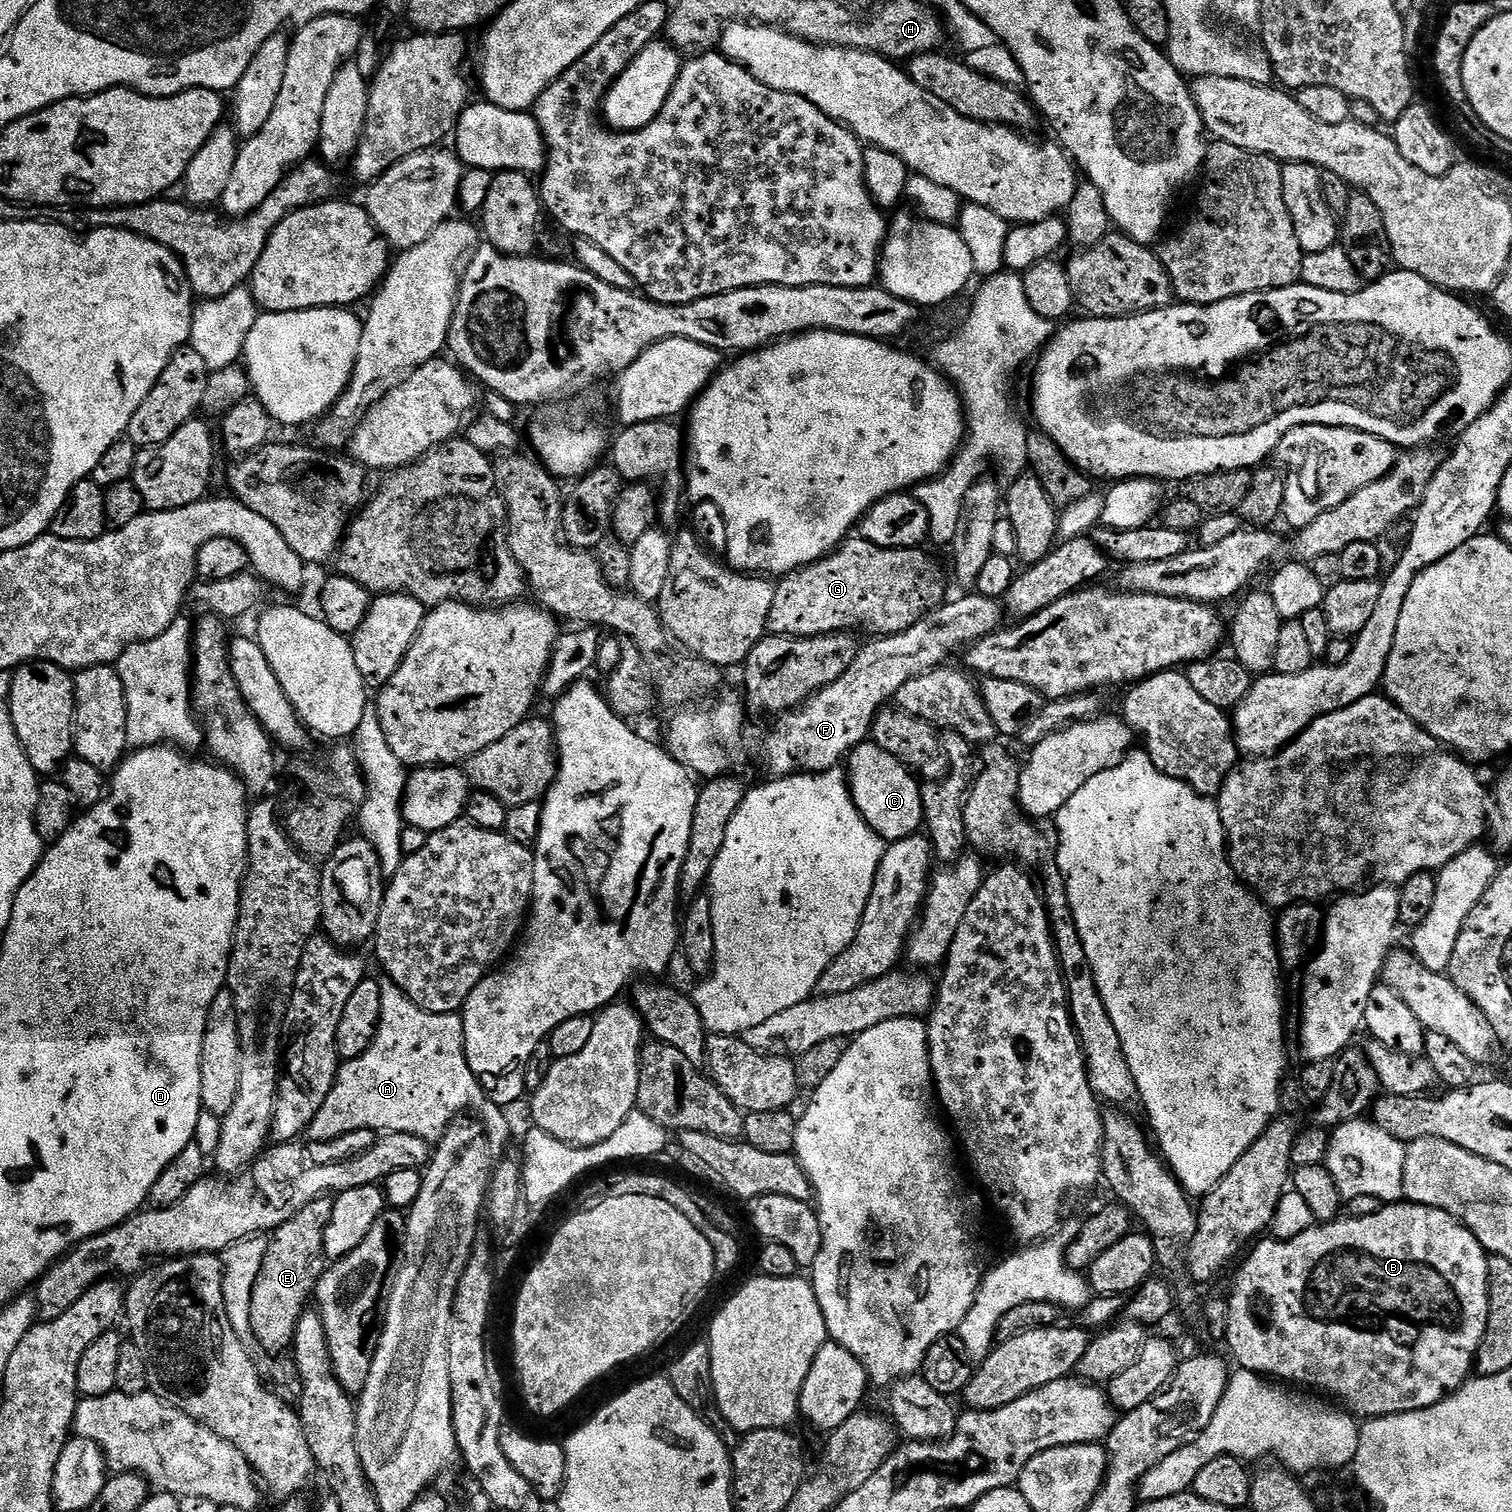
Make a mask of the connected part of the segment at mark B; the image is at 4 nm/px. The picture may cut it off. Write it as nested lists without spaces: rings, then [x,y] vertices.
[[[1401,1202],[1381,1207],[1380,1211],[1371,1212],[1368,1216],[1337,1218],[1331,1222],[1321,1223],[1319,1226],[1313,1226],[1302,1234],[1298,1234],[1298,1238],[1293,1240],[1277,1242],[1271,1238],[1264,1239],[1261,1239],[1243,1257],[1244,1265],[1236,1272],[1236,1285],[1232,1288],[1232,1296],[1227,1297],[1226,1345],[1228,1344],[1233,1358],[1240,1363],[1237,1365],[1243,1371],[1257,1372],[1259,1376],[1275,1378],[1280,1382],[1293,1380],[1296,1384],[1305,1384],[1308,1387],[1305,1389],[1315,1390],[1339,1402],[1353,1416],[1368,1420],[1418,1412],[1435,1404],[1441,1404],[1473,1375],[1476,1355],[1488,1325],[1488,1261],[1490,1256],[1484,1251],[1478,1238],[1474,1238],[1470,1229],[1464,1227],[1450,1214],[1437,1208],[1422,1208]]]

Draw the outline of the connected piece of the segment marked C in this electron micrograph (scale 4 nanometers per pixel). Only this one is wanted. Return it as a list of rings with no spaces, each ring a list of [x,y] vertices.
[[[871,742],[859,744],[846,757],[846,783],[856,809],[866,823],[885,842],[917,835],[924,828],[924,803],[920,797],[921,785],[911,771],[897,762],[894,754],[886,754],[882,746]]]

